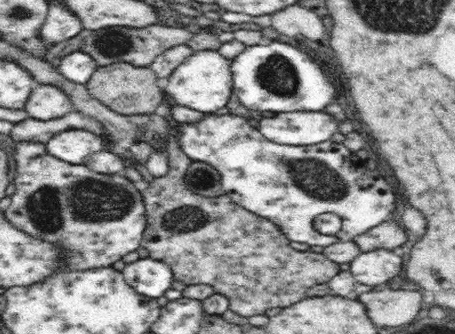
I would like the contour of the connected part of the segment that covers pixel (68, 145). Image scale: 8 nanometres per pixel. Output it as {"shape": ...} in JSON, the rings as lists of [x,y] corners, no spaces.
{"shape":[[[70,129],[70,133],[60,132],[57,135],[45,143],[46,152],[66,163],[85,164],[90,154],[103,150],[102,139],[82,129]]]}

